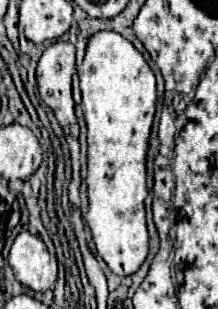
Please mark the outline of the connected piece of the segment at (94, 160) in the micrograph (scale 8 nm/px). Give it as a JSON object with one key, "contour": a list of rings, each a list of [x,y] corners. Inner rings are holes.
{"contour":[[[102,30],[90,36],[86,46],[84,62],[78,70],[82,96],[82,110],[87,125],[87,169],[88,212],[86,222],[90,226],[98,254],[104,258],[108,268],[118,276],[134,274],[148,256],[148,230],[144,198],[146,188],[146,150],[150,126],[156,110],[156,78],[144,56],[128,42],[122,34]]]}

